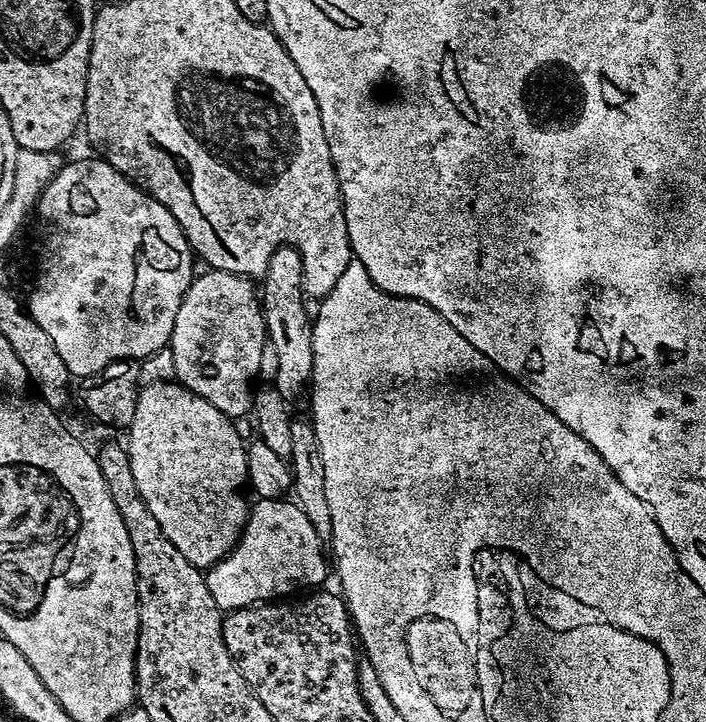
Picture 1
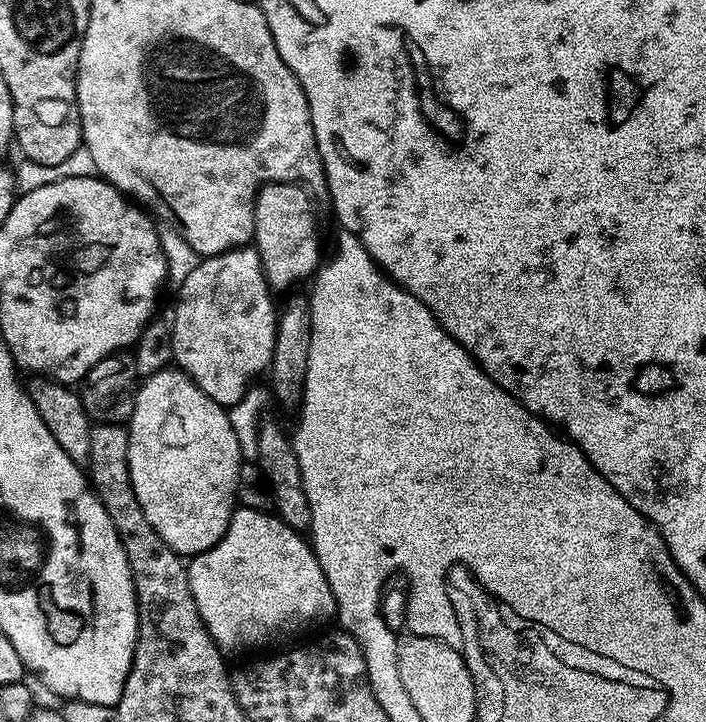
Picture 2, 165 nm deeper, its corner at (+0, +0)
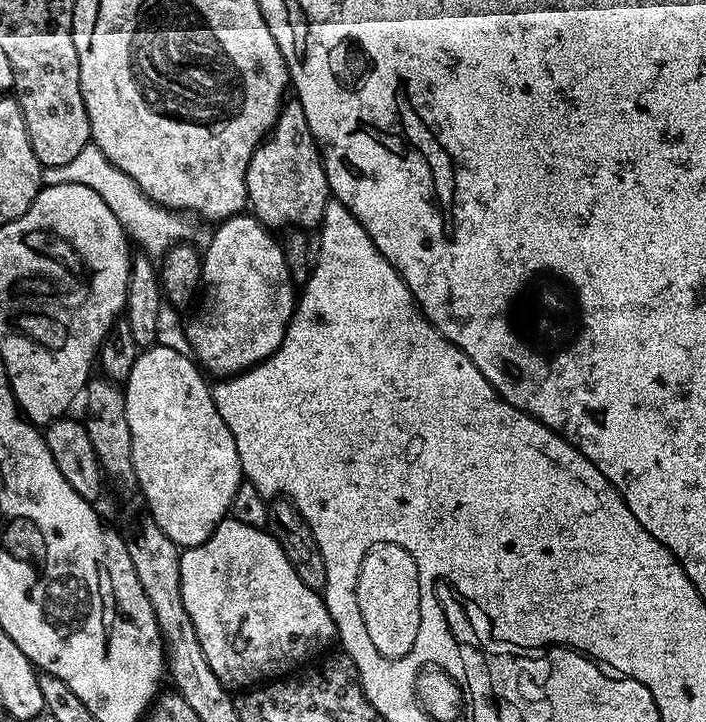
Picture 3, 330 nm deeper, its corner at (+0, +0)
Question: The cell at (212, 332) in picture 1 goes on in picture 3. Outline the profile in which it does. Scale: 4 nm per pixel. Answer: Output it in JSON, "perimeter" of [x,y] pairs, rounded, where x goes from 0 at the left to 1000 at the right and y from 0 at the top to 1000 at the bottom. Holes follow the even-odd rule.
{"perimeter":[[[341,296],[329,299],[323,305],[313,305],[305,312],[300,323],[300,334],[297,341],[288,345],[286,349],[286,414],[282,417],[283,428],[272,438],[272,445],[265,445],[263,458],[266,463],[266,481],[271,492],[280,500],[282,508],[290,517],[299,518],[302,522],[316,524],[320,521],[333,521],[336,515],[347,515],[350,510],[358,510],[363,504],[370,504],[378,493],[388,490],[397,483],[399,468],[408,456],[408,445],[414,440],[422,420],[422,399],[414,391],[414,381],[405,368],[405,357],[402,356],[402,345],[395,331],[390,332],[387,323],[375,316],[361,299],[356,296]]]}

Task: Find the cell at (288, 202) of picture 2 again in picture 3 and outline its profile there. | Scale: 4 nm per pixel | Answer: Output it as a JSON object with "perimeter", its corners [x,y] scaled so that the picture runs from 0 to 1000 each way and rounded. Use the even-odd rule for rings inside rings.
{"perimeter":[[[404,137],[391,173],[360,208],[354,230],[348,230],[348,263],[350,287],[375,316],[452,317],[467,276],[465,248],[453,204],[442,188],[439,169],[433,169],[433,152],[428,152],[424,139]]]}

